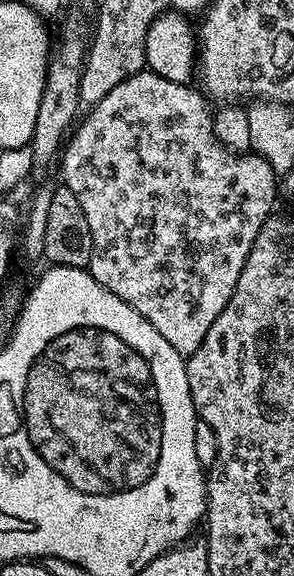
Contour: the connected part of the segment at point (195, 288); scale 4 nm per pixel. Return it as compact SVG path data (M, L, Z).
M150 70L139 71L134 77L122 81L122 85L114 85L102 101L98 101L79 120L78 126L71 132L66 146L59 160L60 171L64 174L62 183L77 197L86 215L87 224L90 225L90 235L93 238L92 259L87 265L87 270L97 279L103 287L110 289L114 297L122 297L126 305L138 309L170 345L182 356L190 356L206 341L206 333L210 333L210 325L218 321L218 313L226 309L226 301L234 293L234 285L238 285L238 277L242 273L242 265L246 265L246 257L250 257L250 249L254 245L254 237L258 237L258 229L273 214L278 199L278 176L274 169L261 155L255 153L237 153L224 147L212 128L213 108L209 100L199 90L196 91L188 83L175 83L166 81L158 73Z

